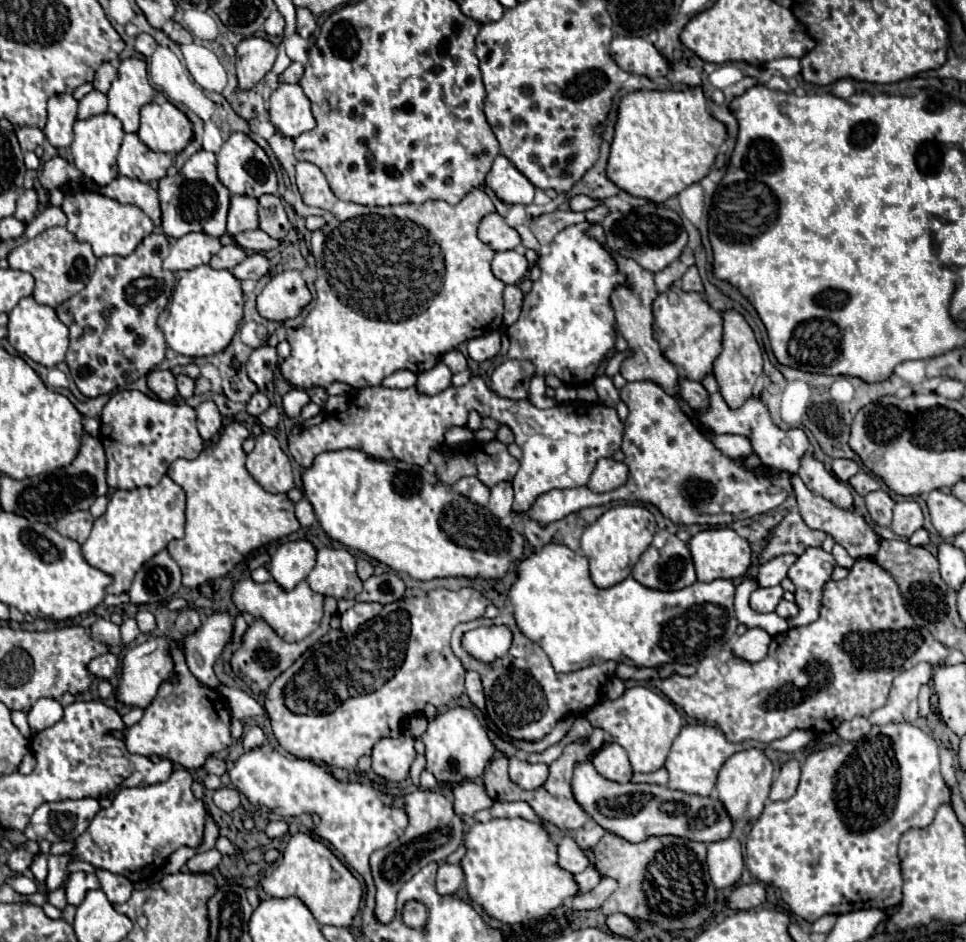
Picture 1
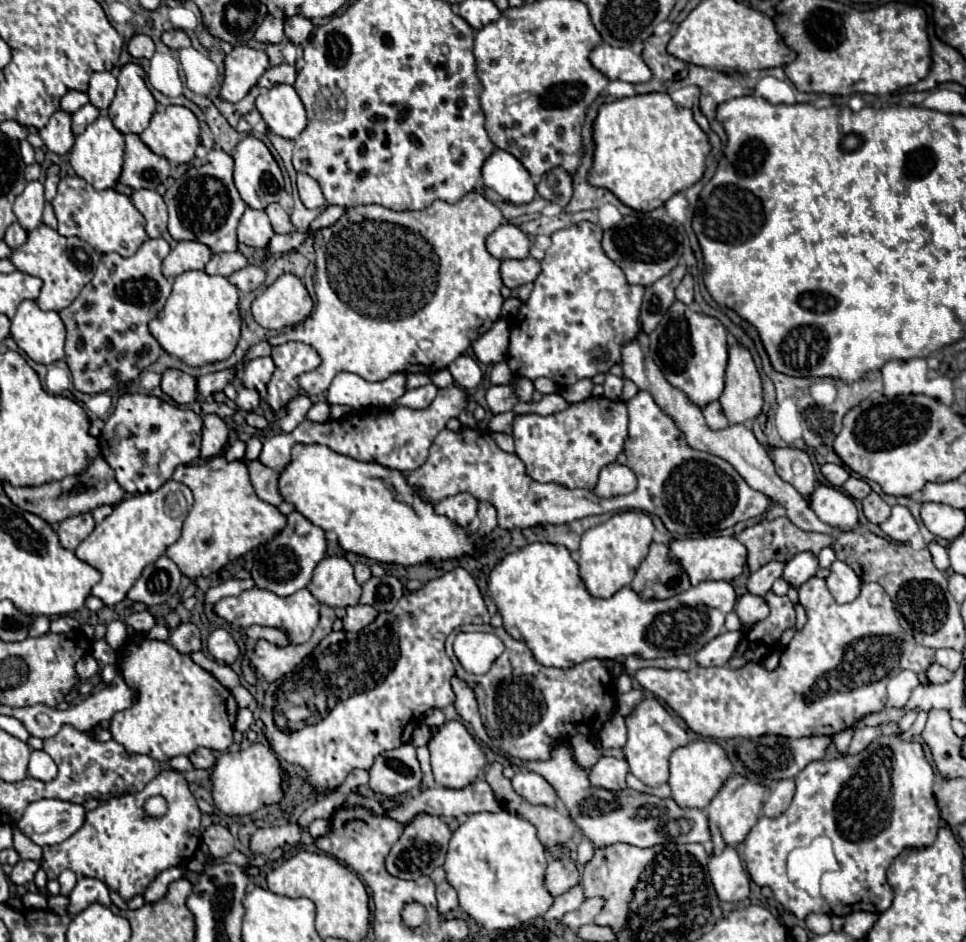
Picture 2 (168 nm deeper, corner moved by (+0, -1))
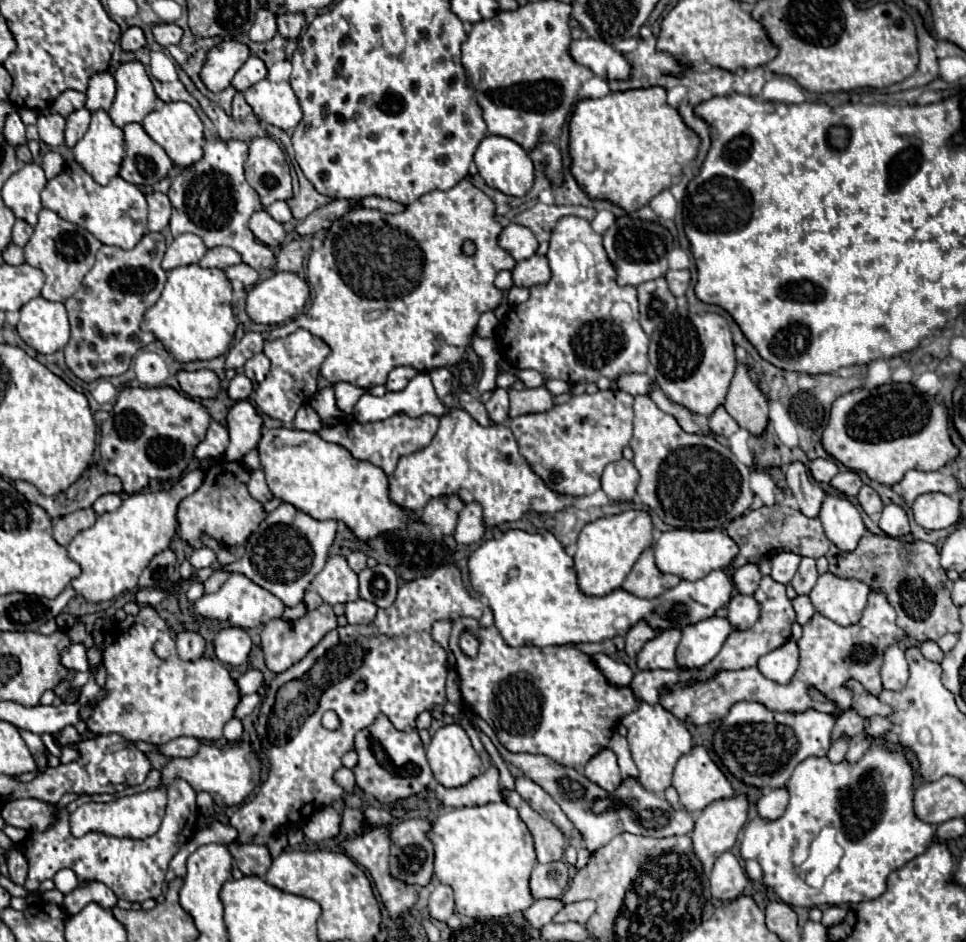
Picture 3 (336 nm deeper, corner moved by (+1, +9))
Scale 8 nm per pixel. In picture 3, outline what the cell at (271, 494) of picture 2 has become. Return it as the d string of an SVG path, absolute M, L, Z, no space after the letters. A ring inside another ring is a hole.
M258 469L258 471L254 471L254 473L250 475L248 491L250 491L250 495L252 495L256 501L260 501L260 503L266 503L266 501L270 501L270 499L274 497L274 495L270 493L268 485L266 485L264 471L262 471L262 469Z

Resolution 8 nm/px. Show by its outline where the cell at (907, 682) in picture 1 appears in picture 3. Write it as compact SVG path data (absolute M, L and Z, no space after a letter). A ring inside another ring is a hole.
M896 643L884 651L884 663L880 667L880 677L882 677L884 689L890 689L890 691L900 691L906 685L908 661L904 657L904 651Z

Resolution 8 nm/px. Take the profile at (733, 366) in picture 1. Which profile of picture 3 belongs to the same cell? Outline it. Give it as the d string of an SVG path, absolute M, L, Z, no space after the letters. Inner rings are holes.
M738 365L736 369L724 407L748 433L756 437L764 433L768 425L768 401L744 365Z

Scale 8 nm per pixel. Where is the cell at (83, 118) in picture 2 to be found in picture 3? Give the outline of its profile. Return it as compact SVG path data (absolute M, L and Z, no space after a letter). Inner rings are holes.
M78 109L78 111L70 113L68 119L66 119L64 143L72 149L72 147L84 137L88 125L90 125L90 111L86 111L86 109Z

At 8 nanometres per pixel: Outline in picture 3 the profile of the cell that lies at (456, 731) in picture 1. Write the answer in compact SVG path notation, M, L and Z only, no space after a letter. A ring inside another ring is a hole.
M458 723L440 727L426 747L426 755L434 779L442 787L466 785L480 773L482 761Z

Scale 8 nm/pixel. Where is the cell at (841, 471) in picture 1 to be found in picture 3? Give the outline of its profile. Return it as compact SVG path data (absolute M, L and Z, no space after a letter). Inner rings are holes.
M814 459L810 463L810 473L812 473L814 481L828 483L838 473L838 467L836 467L836 463L832 459Z

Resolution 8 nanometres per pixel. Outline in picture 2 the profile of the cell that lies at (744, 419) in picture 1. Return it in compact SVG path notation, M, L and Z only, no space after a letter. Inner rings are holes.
M773 445L767 447L767 453L775 463L777 475L783 481L791 483L807 499L807 493L811 493L811 489L815 489L817 483L809 455L795 447L773 447Z

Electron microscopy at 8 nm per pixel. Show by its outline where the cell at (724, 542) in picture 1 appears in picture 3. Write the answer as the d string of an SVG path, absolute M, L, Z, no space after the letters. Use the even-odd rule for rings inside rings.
M670 529L662 533L662 537L652 547L656 565L662 573L678 575L680 579L698 581L706 577L710 571L724 569L732 563L738 553L738 545L728 537L726 531L712 529L712 531L692 531L692 529Z

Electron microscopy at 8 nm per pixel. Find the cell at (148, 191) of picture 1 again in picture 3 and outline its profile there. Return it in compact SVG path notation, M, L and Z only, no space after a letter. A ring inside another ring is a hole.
M150 193L146 197L148 207L150 207L150 215L148 215L148 229L150 231L162 231L168 221L170 221L170 213L172 213L172 205L170 199L164 193Z

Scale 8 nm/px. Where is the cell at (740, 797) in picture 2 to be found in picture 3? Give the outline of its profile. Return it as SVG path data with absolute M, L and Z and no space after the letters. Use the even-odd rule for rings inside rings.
M734 795L732 799L722 799L722 801L714 801L710 803L694 821L694 831L690 835L692 839L692 849L694 849L694 855L702 861L704 865L704 871L710 873L714 861L730 851L730 847L736 843L736 837L738 837L738 831L742 829L742 825L746 823L746 815L748 815L748 801L744 795Z

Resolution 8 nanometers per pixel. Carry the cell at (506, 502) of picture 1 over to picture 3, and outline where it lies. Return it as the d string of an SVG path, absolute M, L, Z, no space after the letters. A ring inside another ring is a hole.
M468 503L458 515L458 523L454 529L456 543L460 545L472 545L478 543L484 535L484 525L482 525L482 507L478 503Z

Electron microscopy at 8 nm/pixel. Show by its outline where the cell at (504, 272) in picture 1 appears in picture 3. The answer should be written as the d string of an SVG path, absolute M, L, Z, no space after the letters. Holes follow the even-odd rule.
M532 255L530 259L518 261L514 271L512 271L512 279L516 287L536 287L536 285L544 285L548 283L552 277L552 271L548 267L548 259L540 257L540 255Z

